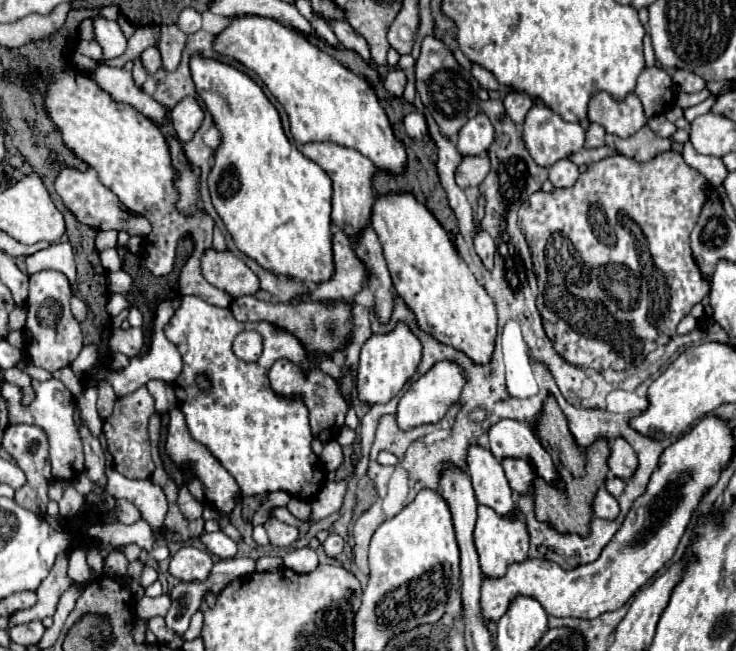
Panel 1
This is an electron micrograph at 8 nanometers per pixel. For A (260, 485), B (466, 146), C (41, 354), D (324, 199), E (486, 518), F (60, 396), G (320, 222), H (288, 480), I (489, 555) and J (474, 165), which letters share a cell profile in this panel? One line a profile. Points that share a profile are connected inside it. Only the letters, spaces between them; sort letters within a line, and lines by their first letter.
A H
B
C
D G
E I
F
J

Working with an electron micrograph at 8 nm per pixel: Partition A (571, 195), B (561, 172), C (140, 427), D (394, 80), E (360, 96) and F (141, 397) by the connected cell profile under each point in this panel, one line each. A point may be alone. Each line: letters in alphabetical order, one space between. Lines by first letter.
A
B
C F
D
E

